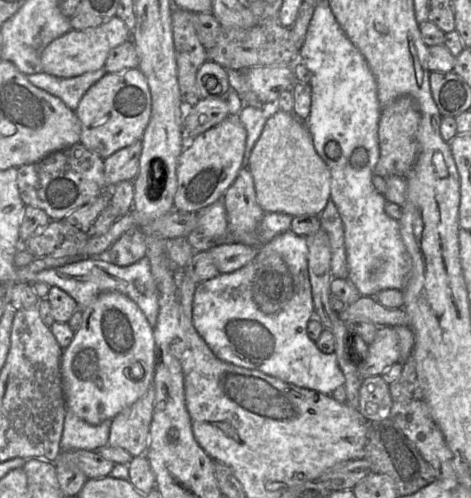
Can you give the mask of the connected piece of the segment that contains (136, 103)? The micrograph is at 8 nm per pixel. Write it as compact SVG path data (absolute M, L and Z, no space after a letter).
M139 68L106 73L81 98L75 113L81 124L80 143L102 159L142 139L151 115L151 93Z

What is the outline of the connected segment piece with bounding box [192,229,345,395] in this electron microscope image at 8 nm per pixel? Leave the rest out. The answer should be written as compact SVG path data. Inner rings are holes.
M287 230L259 247L256 257L244 267L197 284L192 302L193 325L214 355L223 362L257 370L283 382L325 395L345 384L335 353L321 352L307 335L308 322L314 317L308 269L307 238ZM277 253L293 278L291 299L277 313L264 314L252 295L252 283L261 261Z

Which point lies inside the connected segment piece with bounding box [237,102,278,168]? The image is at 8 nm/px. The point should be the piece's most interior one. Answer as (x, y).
(253, 118)

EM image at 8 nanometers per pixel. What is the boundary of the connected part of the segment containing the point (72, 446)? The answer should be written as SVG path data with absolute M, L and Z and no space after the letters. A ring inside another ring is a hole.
M67 409L60 446L63 451L94 451L108 445L112 419L91 425Z

